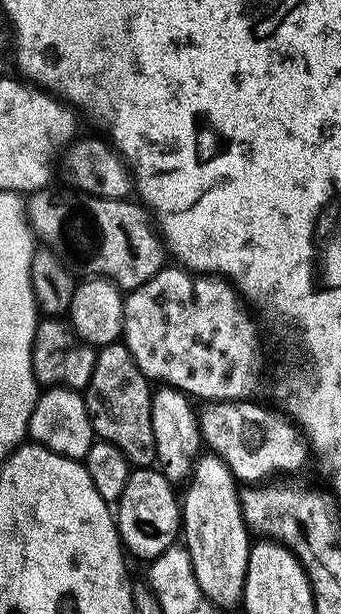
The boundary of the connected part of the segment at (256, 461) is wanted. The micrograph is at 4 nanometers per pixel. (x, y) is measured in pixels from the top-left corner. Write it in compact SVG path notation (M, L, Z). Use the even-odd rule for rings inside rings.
M254 400L239 402L206 401L200 407L197 423L201 426L201 440L208 453L217 455L227 464L234 478L241 484L255 484L272 479L279 470L297 470L307 462L307 443L294 423L276 409L264 410Z

